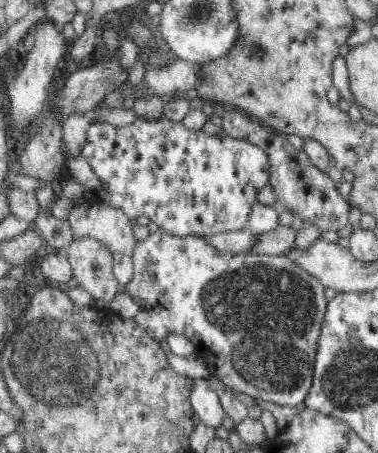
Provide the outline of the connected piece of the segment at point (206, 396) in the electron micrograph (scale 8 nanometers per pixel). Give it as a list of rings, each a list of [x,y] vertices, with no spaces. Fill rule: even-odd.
[[[206,378],[194,379],[194,387],[190,394],[190,403],[194,409],[195,419],[213,430],[222,426],[224,409],[219,396],[211,390]]]

